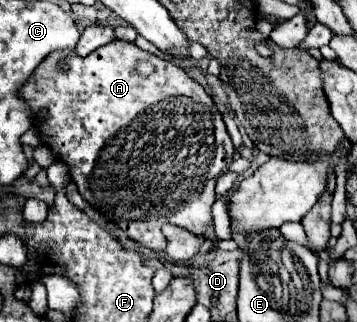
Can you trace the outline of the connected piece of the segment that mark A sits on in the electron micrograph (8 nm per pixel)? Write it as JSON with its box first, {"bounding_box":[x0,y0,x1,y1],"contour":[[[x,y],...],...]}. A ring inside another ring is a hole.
{"bounding_box":[20,40,234,252],"contour":[[[112,40],[112,42],[96,48],[86,58],[76,56],[74,50],[50,52],[48,60],[44,60],[44,64],[40,64],[40,68],[36,68],[36,72],[32,72],[32,76],[28,78],[28,82],[24,84],[24,88],[20,88],[20,96],[24,98],[24,102],[28,104],[28,108],[32,112],[32,120],[34,120],[34,126],[38,130],[38,136],[40,136],[42,144],[52,150],[52,154],[54,154],[54,158],[58,162],[62,162],[62,164],[68,166],[68,174],[70,174],[72,182],[78,186],[78,192],[82,194],[82,198],[88,200],[96,210],[100,210],[108,220],[112,220],[114,224],[118,224],[132,240],[136,240],[142,246],[148,246],[148,248],[152,248],[156,252],[162,252],[166,248],[166,238],[162,236],[162,226],[164,224],[176,224],[176,226],[182,226],[182,228],[186,228],[186,230],[190,230],[194,234],[206,234],[208,226],[212,224],[212,204],[216,200],[214,184],[216,184],[216,178],[222,172],[228,170],[234,146],[232,146],[230,134],[228,134],[228,130],[224,126],[224,120],[222,120],[220,112],[216,110],[216,104],[212,102],[212,98],[206,94],[206,90],[196,80],[192,80],[174,62],[162,60],[162,58],[150,54],[150,52],[140,50],[136,44],[124,42],[124,40]],[[140,60],[150,62],[156,68],[156,72],[152,76],[140,76],[136,72],[136,66],[138,66]],[[60,62],[68,64],[70,70],[62,72],[58,68]]]}

